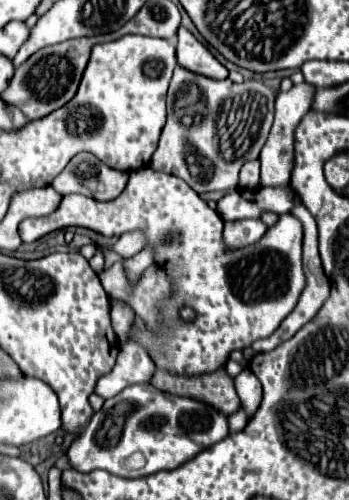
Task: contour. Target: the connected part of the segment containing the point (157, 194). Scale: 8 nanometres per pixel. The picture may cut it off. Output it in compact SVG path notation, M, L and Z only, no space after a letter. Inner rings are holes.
M142 167L136 171L130 171L130 179L126 189L112 201L96 201L86 195L66 195L60 203L60 207L46 215L46 217L30 217L24 219L18 227L20 237L24 243L32 243L40 237L44 237L50 231L66 229L66 227L86 227L94 229L106 237L122 235L126 231L140 229L148 237L148 245L138 255L126 259L126 271L130 277L138 277L146 267L150 267L156 259L158 265L168 269L168 275L174 283L174 295L172 301L168 301L161 311L162 329L152 331L149 327L140 325L140 331L130 331L130 337L138 337L140 343L146 347L148 355L157 367L162 367L170 373L177 375L199 375L218 369L228 361L230 351L250 347L256 339L270 337L278 325L286 319L288 313L296 307L304 285L306 275L302 269L302 223L292 213L282 213L272 225L264 237L256 245L248 245L242 249L226 249L222 239L222 217L206 205L206 201L200 199L196 191L190 189L188 183L184 183L180 177L154 171L152 167ZM168 233L176 233L178 239L170 239ZM180 305L190 305L196 311L196 319L190 323L184 323L178 315Z

